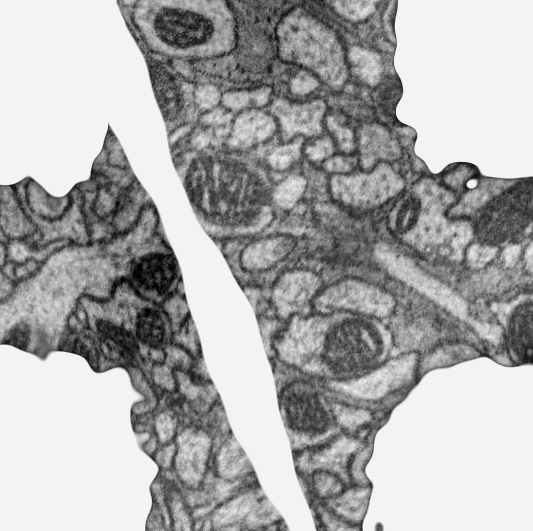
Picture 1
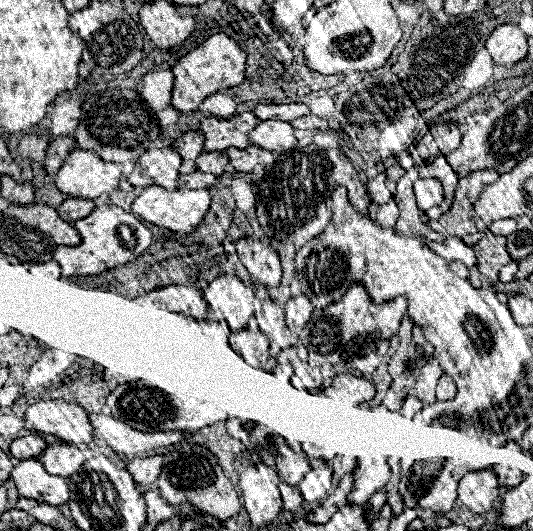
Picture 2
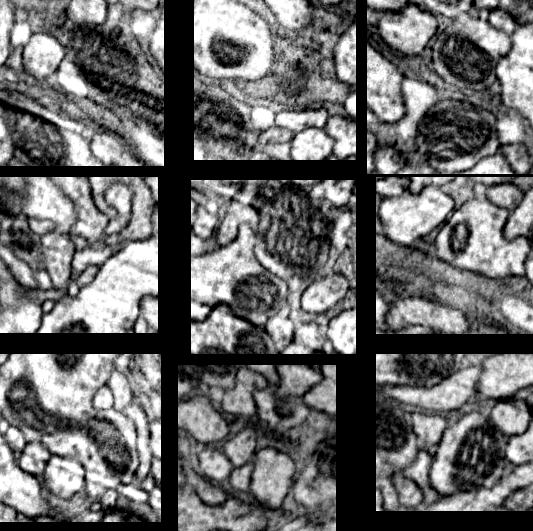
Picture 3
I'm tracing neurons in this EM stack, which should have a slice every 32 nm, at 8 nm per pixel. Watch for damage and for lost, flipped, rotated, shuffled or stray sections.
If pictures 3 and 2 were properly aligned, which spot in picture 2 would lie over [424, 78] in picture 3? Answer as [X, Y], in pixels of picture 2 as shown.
[150, 70]

